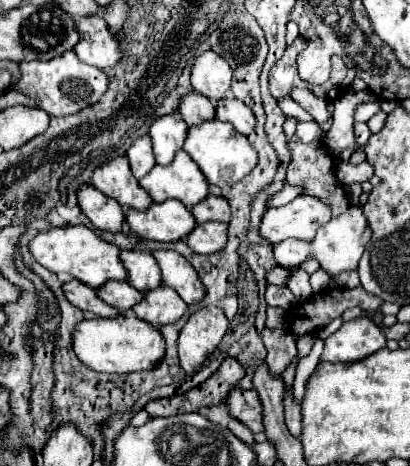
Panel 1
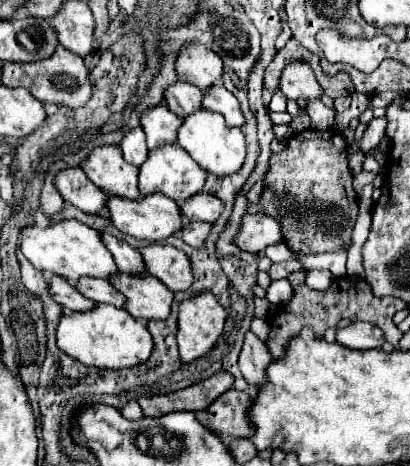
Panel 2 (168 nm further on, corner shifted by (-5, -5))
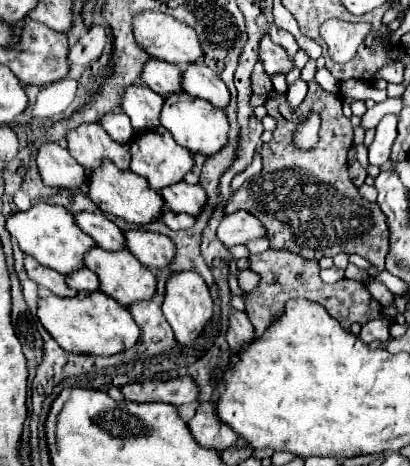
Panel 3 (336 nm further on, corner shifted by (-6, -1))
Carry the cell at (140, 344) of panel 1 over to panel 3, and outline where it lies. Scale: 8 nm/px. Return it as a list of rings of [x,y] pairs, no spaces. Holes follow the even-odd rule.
[[[100,291],[78,293],[78,297],[72,299],[62,299],[56,295],[40,297],[38,319],[64,351],[76,355],[116,355],[132,349],[140,339],[140,327],[132,319],[130,311]]]

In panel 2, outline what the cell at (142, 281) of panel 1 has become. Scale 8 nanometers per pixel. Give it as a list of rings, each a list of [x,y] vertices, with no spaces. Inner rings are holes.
[[[99,233],[99,235],[101,235],[101,241],[105,243],[105,247],[111,251],[119,271],[131,273],[131,275],[135,275],[135,273],[141,275],[145,271],[143,257],[137,249],[127,245],[123,239],[117,239],[115,235],[109,235],[109,233]]]

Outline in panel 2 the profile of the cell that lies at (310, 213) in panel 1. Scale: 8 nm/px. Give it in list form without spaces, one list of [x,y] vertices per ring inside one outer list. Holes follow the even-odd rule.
[[[243,215],[239,233],[233,237],[233,243],[249,253],[261,253],[267,245],[281,241],[279,223],[267,215]]]

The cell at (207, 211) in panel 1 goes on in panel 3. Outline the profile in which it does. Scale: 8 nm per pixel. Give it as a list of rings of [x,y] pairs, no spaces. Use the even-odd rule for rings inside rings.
[[[178,183],[168,189],[160,191],[168,209],[174,213],[188,213],[198,217],[208,201],[208,195],[200,185],[188,185],[188,183]]]

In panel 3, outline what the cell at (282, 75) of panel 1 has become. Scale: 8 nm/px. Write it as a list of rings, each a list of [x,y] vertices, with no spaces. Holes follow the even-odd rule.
[[[258,61],[254,71],[252,71],[252,91],[254,91],[254,97],[252,97],[252,105],[264,105],[268,101],[268,95],[274,91],[272,87],[272,81],[270,77],[264,73],[264,65]]]

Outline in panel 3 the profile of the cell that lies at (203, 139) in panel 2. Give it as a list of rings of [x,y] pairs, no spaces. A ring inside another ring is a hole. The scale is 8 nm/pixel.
[[[178,93],[172,97],[166,97],[164,101],[164,109],[160,115],[160,123],[162,127],[166,127],[174,141],[186,149],[190,149],[192,153],[200,153],[204,157],[216,155],[226,143],[228,143],[228,117],[224,109],[216,109],[212,103],[192,97],[188,93]]]

